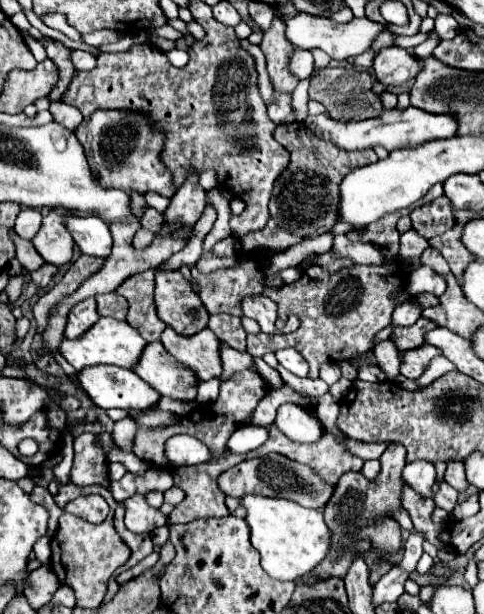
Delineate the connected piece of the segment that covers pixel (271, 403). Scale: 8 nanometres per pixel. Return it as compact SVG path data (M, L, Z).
M285 385L283 389L279 389L279 391L269 391L269 393L259 401L259 405L255 407L249 423L251 423L251 425L261 425L261 427L271 425L273 419L275 419L277 407L279 407L281 403L285 403L287 399L295 401L295 397L297 397L297 393L293 393L287 385Z

